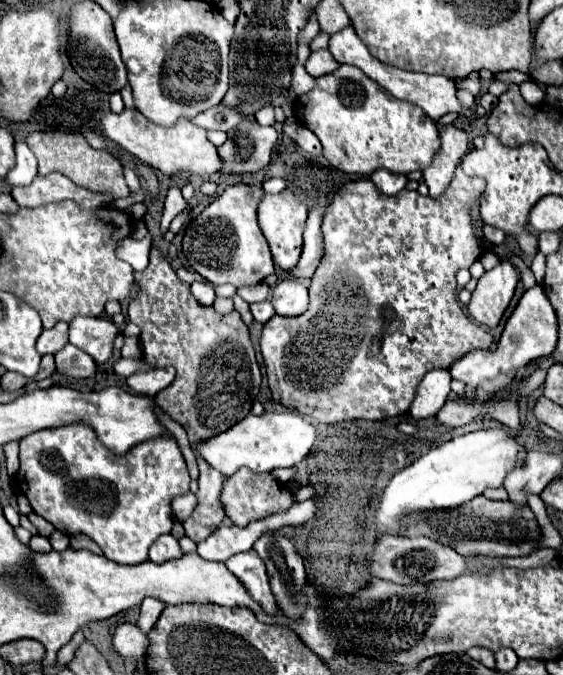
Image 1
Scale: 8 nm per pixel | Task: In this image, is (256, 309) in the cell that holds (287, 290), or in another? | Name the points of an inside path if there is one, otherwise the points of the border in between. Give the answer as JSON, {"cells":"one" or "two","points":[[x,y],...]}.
{"cells":"two","points":[[270,300],[271,304],[273,305],[273,308],[275,309],[276,315]]}

